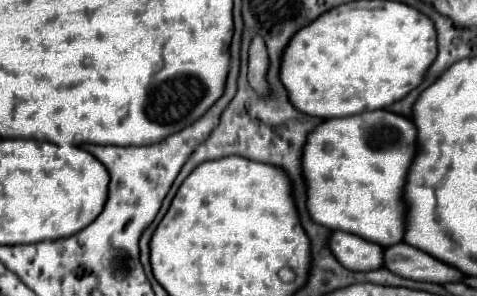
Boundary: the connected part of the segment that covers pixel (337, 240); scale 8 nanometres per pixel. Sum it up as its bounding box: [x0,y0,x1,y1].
[329,231,385,271]

